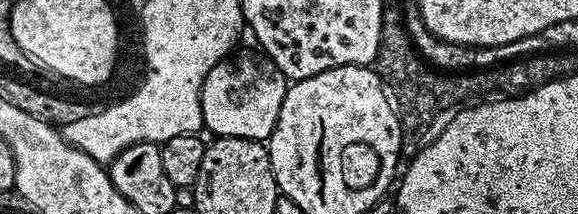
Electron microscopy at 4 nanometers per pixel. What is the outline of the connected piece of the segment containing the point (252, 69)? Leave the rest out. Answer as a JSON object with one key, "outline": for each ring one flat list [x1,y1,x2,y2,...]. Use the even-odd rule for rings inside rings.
{"outline":[[236,55,219,60,204,76,204,85,200,88,204,128,212,131,211,135,216,138,237,136,267,141,276,128,284,95,290,87,289,81,285,80,278,66,274,66,274,62,263,55]]}

